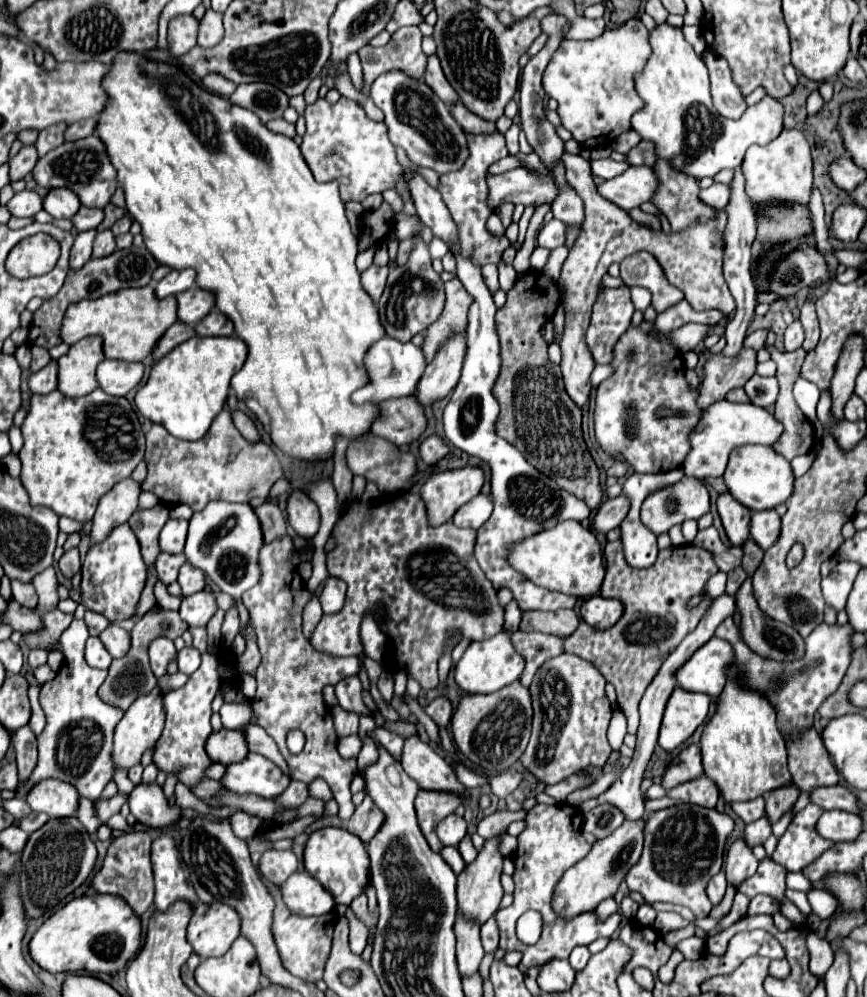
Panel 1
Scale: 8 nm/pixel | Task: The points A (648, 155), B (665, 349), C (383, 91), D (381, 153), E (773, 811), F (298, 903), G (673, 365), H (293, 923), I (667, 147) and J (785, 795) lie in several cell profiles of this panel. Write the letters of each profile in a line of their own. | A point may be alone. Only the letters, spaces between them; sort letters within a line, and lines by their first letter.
A
B G
C
D
E J
F
H
I

